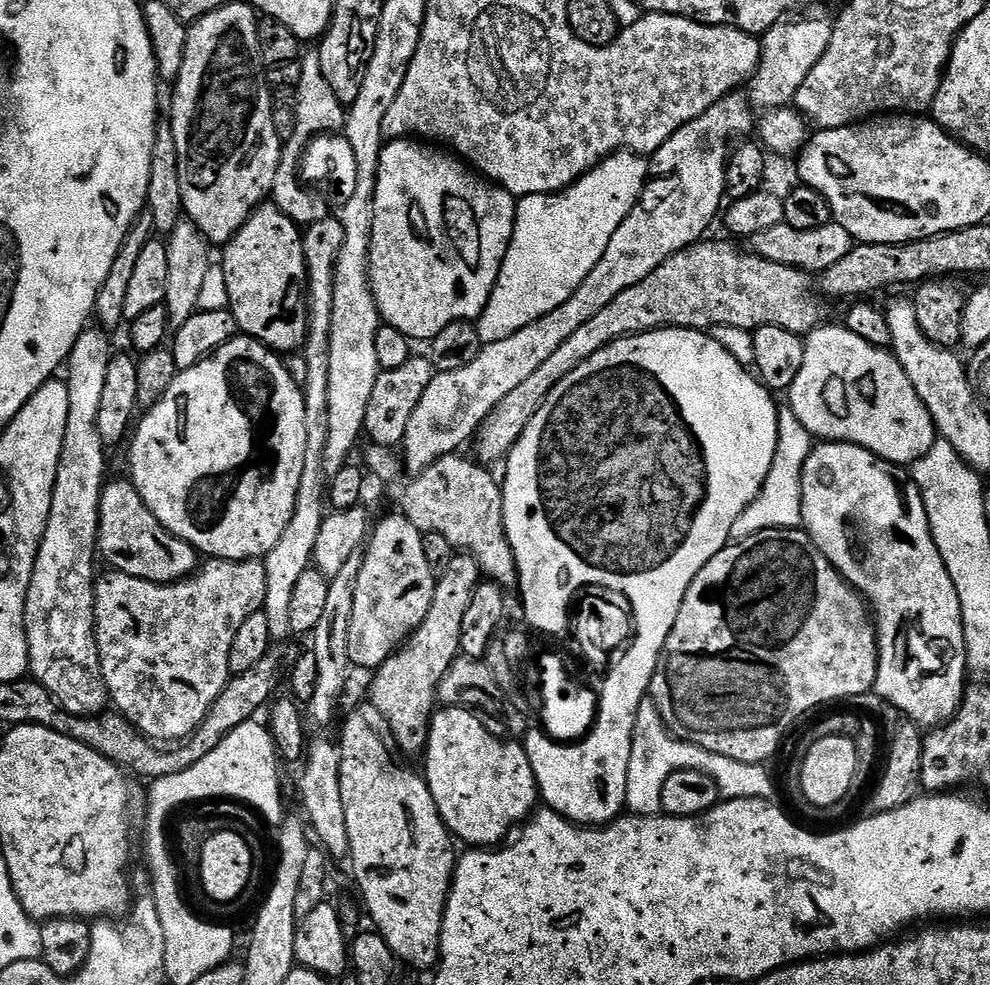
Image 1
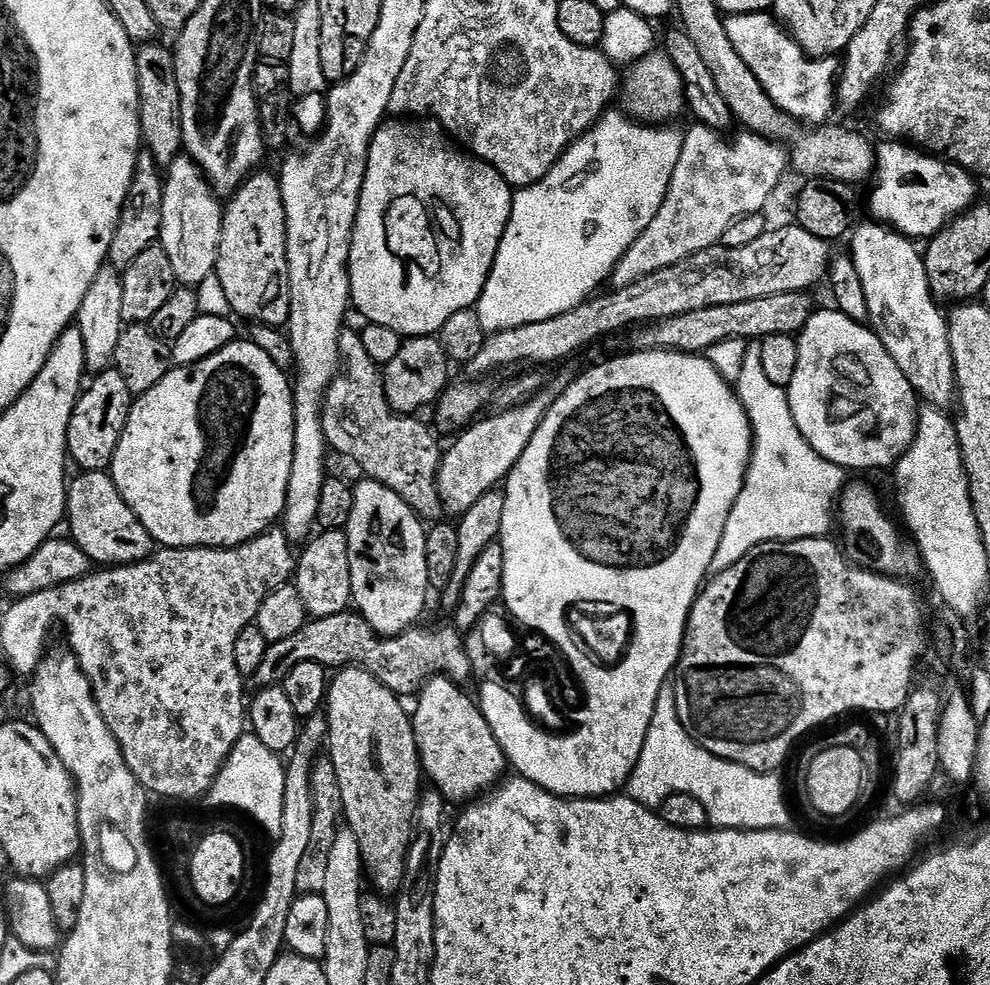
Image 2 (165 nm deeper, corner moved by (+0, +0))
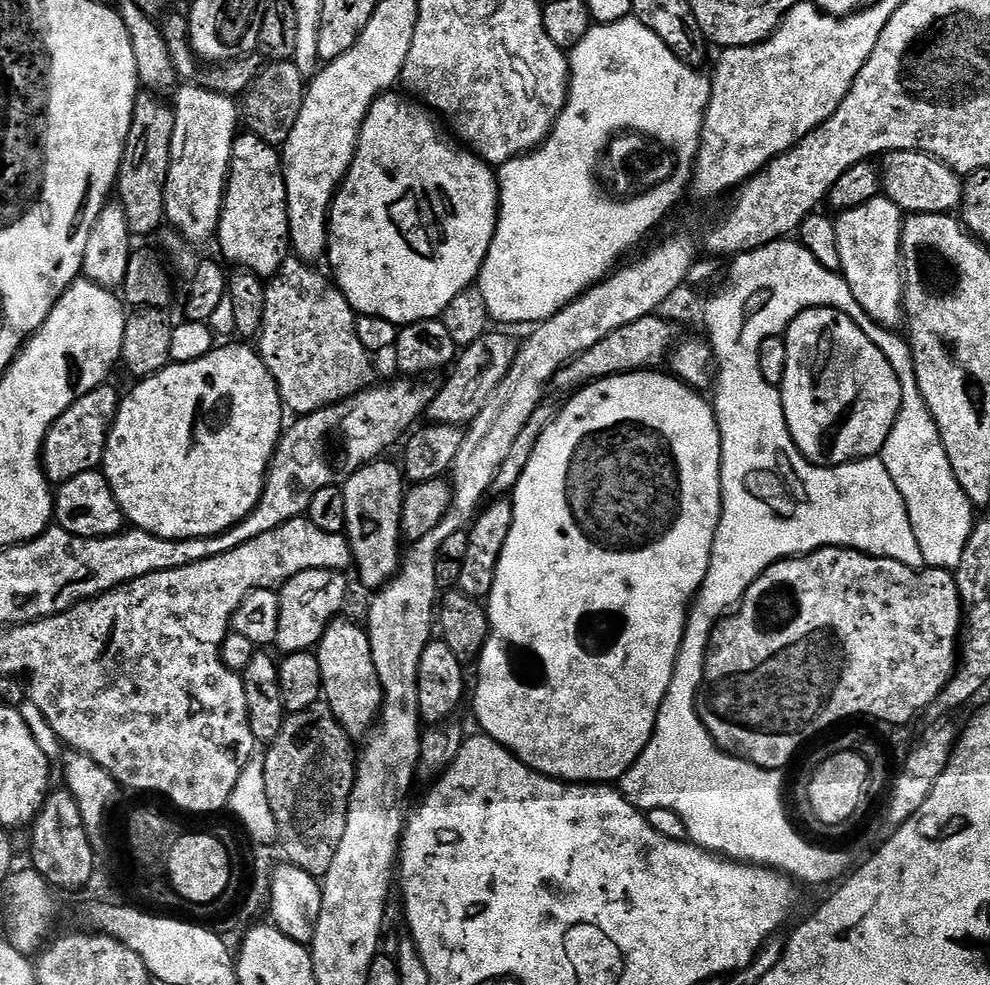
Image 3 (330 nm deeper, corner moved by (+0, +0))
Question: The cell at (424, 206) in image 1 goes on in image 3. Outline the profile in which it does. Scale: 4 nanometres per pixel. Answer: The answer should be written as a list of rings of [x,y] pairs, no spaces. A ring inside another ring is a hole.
[[[385,94],[378,97],[370,106],[360,127],[360,137],[356,143],[356,153],[352,159],[352,165],[344,175],[340,187],[336,189],[332,207],[328,210],[326,261],[328,260],[329,266],[332,267],[331,275],[334,277],[335,286],[349,300],[355,313],[360,316],[377,316],[391,324],[403,326],[443,317],[446,306],[450,306],[451,300],[479,281],[484,259],[490,250],[490,242],[496,233],[496,218],[500,214],[500,186],[493,165],[481,160],[475,152],[467,147],[461,146],[451,139],[448,141],[444,137],[445,129],[443,127],[440,129],[432,121],[433,113],[427,107],[421,106],[415,99],[403,100],[400,96],[392,95]]]

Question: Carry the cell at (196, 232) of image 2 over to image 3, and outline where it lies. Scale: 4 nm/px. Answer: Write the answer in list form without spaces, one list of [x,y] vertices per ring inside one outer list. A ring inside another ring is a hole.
[[[196,82],[185,83],[183,87],[175,93],[174,134],[164,187],[164,219],[192,245],[203,240],[211,241],[216,234],[224,201],[224,184],[228,180],[232,142],[238,135],[238,104],[233,97],[211,92]]]

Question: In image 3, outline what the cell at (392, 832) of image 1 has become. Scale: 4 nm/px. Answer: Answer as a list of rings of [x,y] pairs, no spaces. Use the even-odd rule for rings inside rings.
[[[337,618],[324,629],[324,637],[314,651],[322,674],[322,700],[349,738],[364,738],[371,733],[379,715],[384,695],[374,670],[368,633],[352,620]]]

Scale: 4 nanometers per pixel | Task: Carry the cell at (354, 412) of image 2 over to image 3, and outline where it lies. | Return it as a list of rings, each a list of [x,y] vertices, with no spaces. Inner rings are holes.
[[[290,256],[267,281],[258,335],[258,351],[266,370],[276,383],[281,405],[289,413],[296,412],[297,417],[324,408],[327,404],[337,404],[340,400],[363,392],[373,383],[374,356],[366,350],[366,346],[362,346],[358,338],[357,313],[353,311],[349,300],[335,286],[335,283],[326,274],[325,277],[312,268],[315,267],[299,257]]]

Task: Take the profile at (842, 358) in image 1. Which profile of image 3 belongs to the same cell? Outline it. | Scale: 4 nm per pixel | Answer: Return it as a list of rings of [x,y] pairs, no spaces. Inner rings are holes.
[[[807,308],[795,316],[784,345],[786,370],[778,387],[797,450],[822,468],[879,457],[900,413],[900,383],[882,350],[833,308]]]

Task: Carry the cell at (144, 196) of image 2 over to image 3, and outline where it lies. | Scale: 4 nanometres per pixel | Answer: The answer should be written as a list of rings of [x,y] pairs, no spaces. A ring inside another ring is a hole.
[[[137,95],[130,134],[124,143],[120,172],[116,176],[115,195],[126,216],[126,226],[133,237],[155,237],[164,219],[164,187],[170,164],[170,142],[174,134],[173,109],[163,104],[159,95]]]

